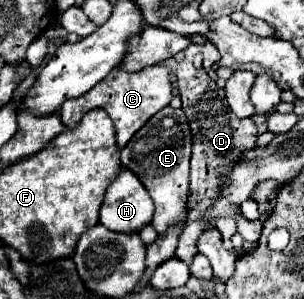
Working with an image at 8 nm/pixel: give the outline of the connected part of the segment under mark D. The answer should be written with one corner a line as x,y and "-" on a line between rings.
182,61
176,67
176,83
180,89
182,109
188,117
190,129
192,129
192,161
190,161
190,215
188,223
180,235
176,257
184,263
192,263
192,257
198,253
196,241
200,239
200,233
204,229
214,227
216,223
204,219
210,205
220,199
220,177
228,177
228,173
234,169
234,165
242,159
244,151
252,149
256,145
258,127
252,119
238,119
226,103
226,95
222,89
214,85
214,81
208,77
206,69
196,69
190,61

